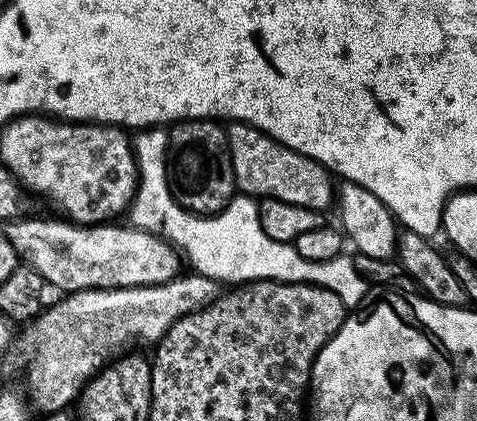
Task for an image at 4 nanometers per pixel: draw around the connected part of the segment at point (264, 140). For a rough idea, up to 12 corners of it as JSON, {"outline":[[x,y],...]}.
{"outline":[[251,124],[226,125],[236,189],[326,213],[332,173]]}

